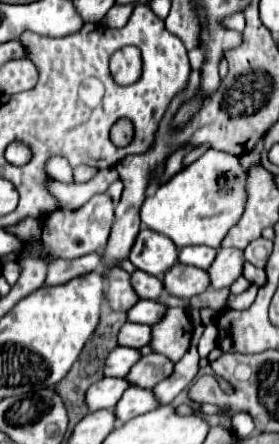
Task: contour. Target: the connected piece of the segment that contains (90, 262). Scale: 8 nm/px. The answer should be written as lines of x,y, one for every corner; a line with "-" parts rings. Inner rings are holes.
92,253
86,257
78,257
78,259
52,259
48,263
48,273
44,279
44,287
48,285
60,285
66,283
74,277
80,277
84,273
96,271
100,269
100,253

